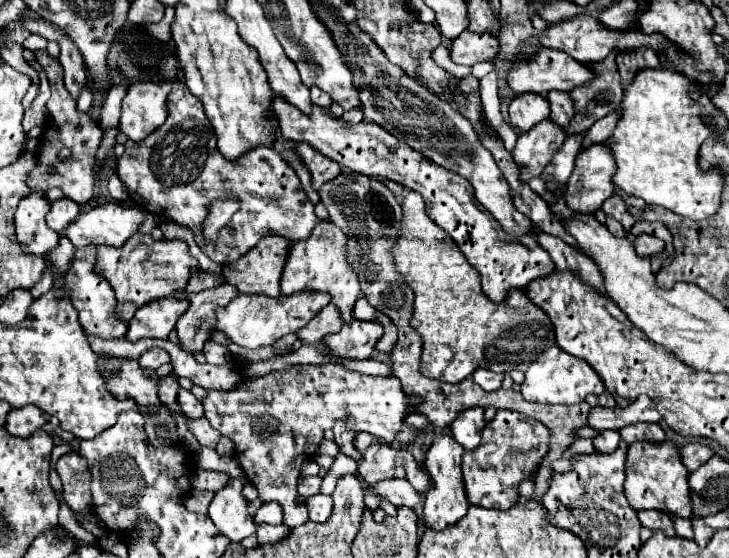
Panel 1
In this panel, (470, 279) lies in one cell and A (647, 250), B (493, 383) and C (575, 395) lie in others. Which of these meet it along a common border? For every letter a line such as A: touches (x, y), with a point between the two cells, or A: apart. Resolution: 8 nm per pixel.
A: apart
B: touches (488, 370)
C: touches (539, 358)

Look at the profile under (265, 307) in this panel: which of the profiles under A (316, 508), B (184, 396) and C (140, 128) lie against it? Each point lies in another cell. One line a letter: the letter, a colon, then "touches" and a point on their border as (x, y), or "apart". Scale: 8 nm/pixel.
A: apart
B: apart
C: apart

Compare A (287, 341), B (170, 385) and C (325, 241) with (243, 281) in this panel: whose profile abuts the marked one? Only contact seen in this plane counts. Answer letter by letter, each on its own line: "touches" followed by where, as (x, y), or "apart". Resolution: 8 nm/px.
A: apart
B: apart
C: touches (283, 268)

